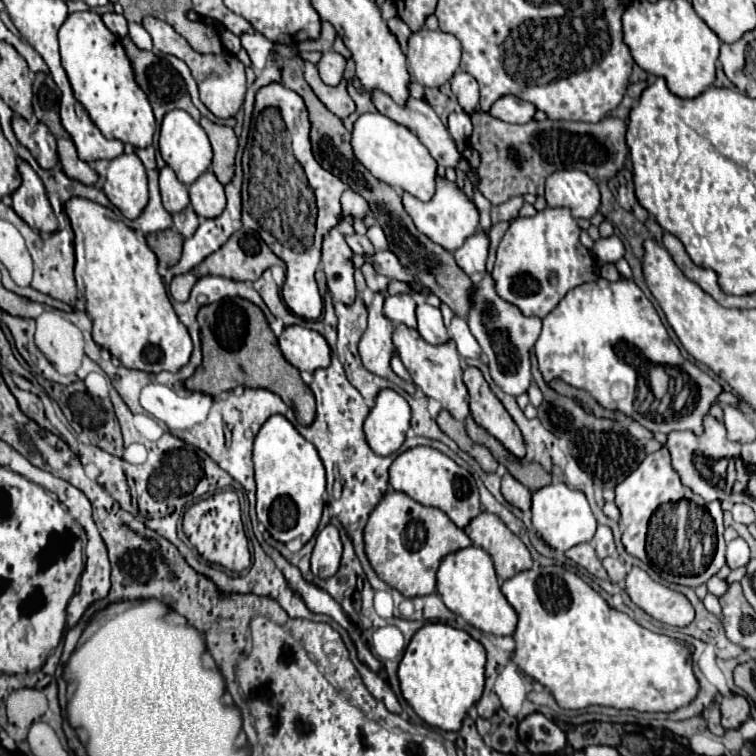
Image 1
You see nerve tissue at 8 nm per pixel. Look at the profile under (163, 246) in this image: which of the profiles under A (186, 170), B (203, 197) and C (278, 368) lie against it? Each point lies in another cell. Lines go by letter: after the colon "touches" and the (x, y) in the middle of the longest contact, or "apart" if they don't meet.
A: apart
B: apart
C: apart

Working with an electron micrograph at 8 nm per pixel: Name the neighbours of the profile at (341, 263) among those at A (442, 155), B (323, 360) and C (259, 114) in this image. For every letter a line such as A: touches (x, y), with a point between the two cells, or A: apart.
A: apart
B: apart
C: touches (321, 245)

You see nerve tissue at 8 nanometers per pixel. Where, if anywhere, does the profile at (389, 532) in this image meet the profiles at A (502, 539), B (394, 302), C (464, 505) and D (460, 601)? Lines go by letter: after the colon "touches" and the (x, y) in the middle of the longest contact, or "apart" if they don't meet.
A: touches (467, 536)
B: apart
C: touches (428, 506)
D: touches (442, 559)

